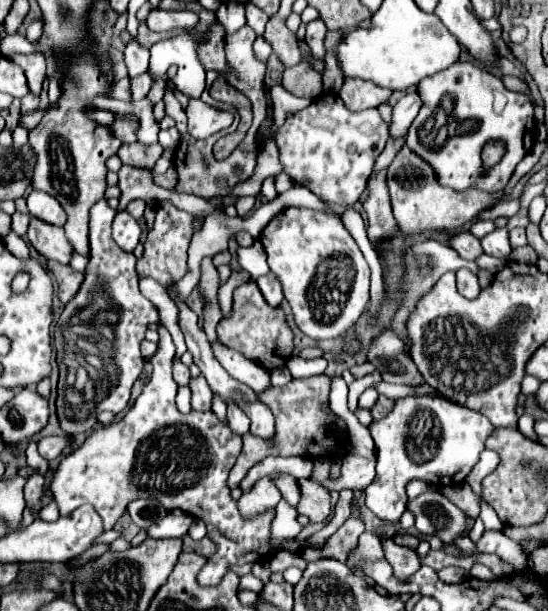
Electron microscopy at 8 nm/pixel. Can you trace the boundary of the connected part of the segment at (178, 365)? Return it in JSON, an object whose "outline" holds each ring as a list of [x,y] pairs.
{"outline":[[[174,359],[174,379],[178,385],[190,385],[190,371],[180,359]]]}

